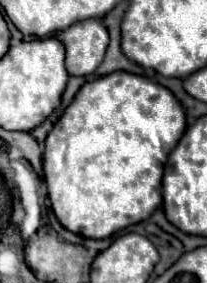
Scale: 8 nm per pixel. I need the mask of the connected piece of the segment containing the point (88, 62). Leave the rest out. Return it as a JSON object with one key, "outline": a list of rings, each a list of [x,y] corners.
{"outline":[[[80,21],[58,37],[66,47],[66,69],[70,75],[84,77],[98,69],[108,47],[108,31],[100,21]]]}

